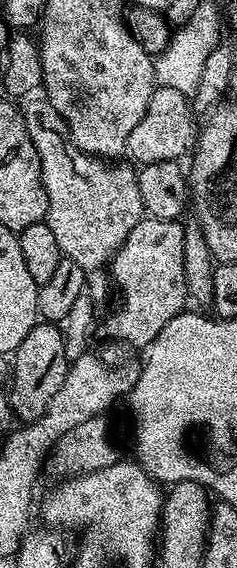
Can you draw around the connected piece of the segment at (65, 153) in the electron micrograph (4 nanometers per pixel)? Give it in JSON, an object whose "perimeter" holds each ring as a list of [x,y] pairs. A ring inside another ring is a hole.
{"perimeter":[[[37,96],[23,106],[27,132],[35,144],[35,152],[39,152],[39,164],[41,165],[41,179],[43,188],[47,192],[47,212],[45,221],[55,235],[55,241],[59,244],[64,257],[75,260],[87,272],[93,272],[100,266],[108,267],[112,263],[118,248],[131,236],[131,228],[139,224],[145,209],[143,200],[139,196],[139,184],[137,183],[137,170],[132,165],[117,166],[121,164],[110,164],[108,161],[94,158],[91,154],[84,154],[69,141],[69,129],[55,112],[55,108],[44,97]]]}

